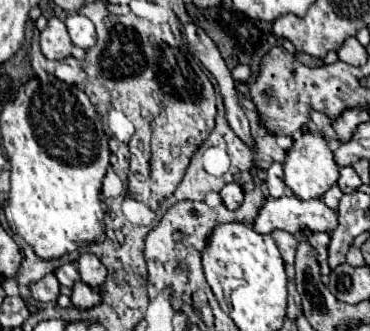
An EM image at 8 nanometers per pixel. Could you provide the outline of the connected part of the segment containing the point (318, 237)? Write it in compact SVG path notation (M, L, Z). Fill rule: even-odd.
M313 232L313 234L307 238L307 242L317 250L317 260L319 260L319 262L327 260L327 246L329 246L329 240L331 240L329 232Z

